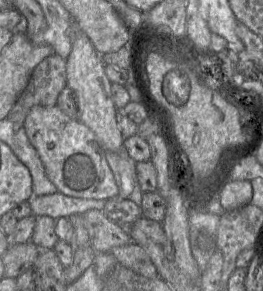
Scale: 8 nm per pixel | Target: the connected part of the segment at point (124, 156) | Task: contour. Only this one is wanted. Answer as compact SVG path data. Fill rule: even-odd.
M124 145L116 152L105 151L105 157L118 186L118 197L131 200L141 207L143 192L137 179L136 162Z

